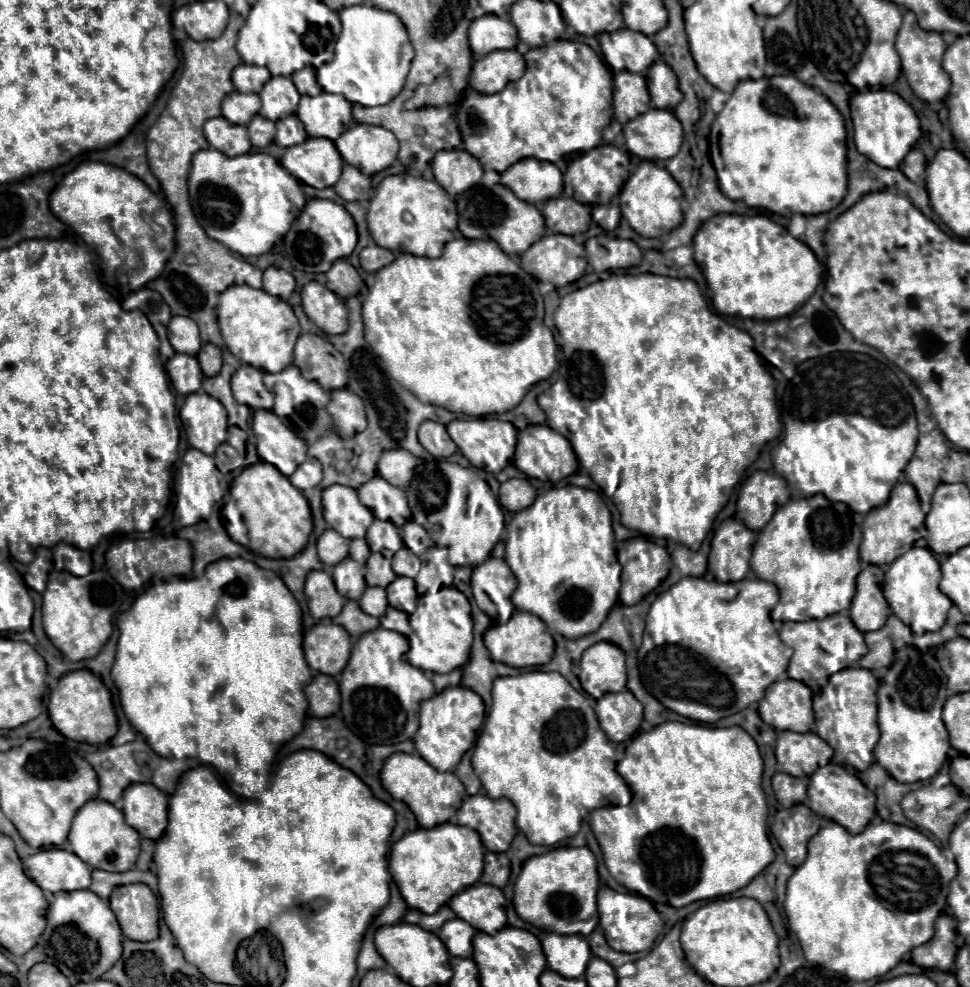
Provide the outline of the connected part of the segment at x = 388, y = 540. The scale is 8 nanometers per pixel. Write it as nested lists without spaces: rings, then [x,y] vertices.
[[[374,520],[374,524],[368,528],[366,542],[368,542],[370,550],[374,550],[374,552],[388,550],[390,554],[398,552],[404,546],[402,538],[400,538],[400,530],[394,524],[382,522],[382,520]]]

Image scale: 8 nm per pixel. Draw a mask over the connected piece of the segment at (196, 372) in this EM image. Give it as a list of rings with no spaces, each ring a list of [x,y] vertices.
[[[174,354],[168,362],[166,362],[166,372],[174,384],[174,390],[178,394],[192,394],[196,390],[200,390],[202,386],[202,370],[200,364],[196,360],[196,356],[190,354]]]

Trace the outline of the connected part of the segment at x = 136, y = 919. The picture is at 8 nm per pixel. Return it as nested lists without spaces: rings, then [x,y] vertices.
[[[146,884],[116,886],[110,894],[110,908],[126,938],[138,942],[158,938],[158,900]]]

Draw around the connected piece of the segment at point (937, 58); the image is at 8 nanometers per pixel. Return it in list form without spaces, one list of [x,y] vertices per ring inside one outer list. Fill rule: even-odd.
[[[906,12],[902,26],[896,36],[896,52],[902,60],[902,74],[908,78],[910,88],[920,100],[926,102],[938,102],[942,100],[950,90],[950,76],[942,68],[942,54],[946,50],[946,42],[938,32],[926,32],[918,26],[914,12]]]

